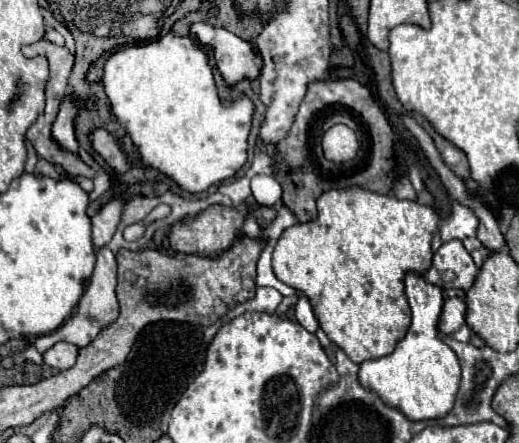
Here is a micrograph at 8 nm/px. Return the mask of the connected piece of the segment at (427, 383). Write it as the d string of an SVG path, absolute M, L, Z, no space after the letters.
M417 272L405 274L405 296L411 306L411 324L405 336L397 342L393 354L367 360L361 364L359 382L365 388L375 390L389 406L399 408L409 420L429 420L445 416L455 402L459 390L461 368L455 352L439 338L437 322L443 306L441 288L427 282Z

